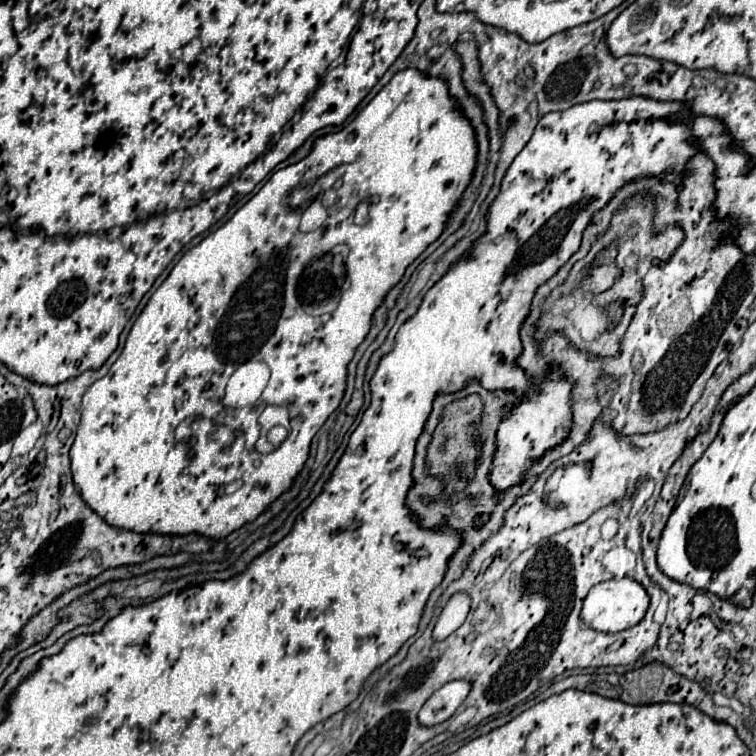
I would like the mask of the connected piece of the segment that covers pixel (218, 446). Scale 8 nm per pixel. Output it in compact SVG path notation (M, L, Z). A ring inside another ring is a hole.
M403 69L401 73L395 73L395 77L373 97L373 101L365 109L359 111L359 115L347 127L343 127L339 133L329 133L325 137L319 137L315 141L313 153L309 157L305 157L297 165L291 165L287 169L281 169L281 171L273 173L273 177L267 181L267 185L263 185L263 189L257 193L257 197L251 203L245 203L225 225L221 225L221 229L213 231L207 239L203 239L197 247L193 247L191 251L187 251L179 259L179 263L173 267L173 273L169 273L169 277L157 287L157 291L151 295L149 303L145 305L145 309L141 311L137 321L133 323L133 329L127 337L127 343L125 343L119 359L111 365L109 373L103 379L95 381L87 389L87 393L83 395L81 423L79 423L79 429L77 429L75 443L71 446L73 481L81 489L83 501L95 513L99 513L109 525L115 525L119 529L137 531L137 533L163 533L163 535L199 533L199 535L207 535L211 539L223 539L229 533L233 533L235 529L239 529L241 525L245 525L247 521L253 521L257 515L261 515L271 501L275 501L283 491L287 491L291 487L295 475L301 471L303 463L309 457L309 443L311 443L313 435L319 431L319 427L327 421L327 417L339 407L339 403L343 399L345 381L347 381L347 365L353 359L353 353L355 353L357 345L369 333L371 317L373 317L375 309L381 305L387 291L395 283L401 281L407 265L413 263L425 251L425 247L441 235L441 231L445 229L447 215L451 213L459 195L467 187L467 183L469 183L469 179L475 171L475 165L477 165L477 161L475 161L475 133L471 133L471 125L467 125L467 121L463 121L463 117L459 117L459 113L455 113L455 109L451 109L451 95L447 91L447 83L439 77L423 77L423 73L419 73L417 69ZM319 189L321 189L321 203L327 207L329 217L325 219L325 223L317 231L301 233L299 231L299 219L301 219L303 211L297 211L297 209L301 209L301 207L307 209L307 205L319 197ZM359 201L369 203L369 221L365 225L355 225L353 223L353 213L355 213L355 207L359 205ZM339 243L345 243L351 249L349 257L347 257L349 289L343 291L343 295L339 299L339 305L331 315L311 317L303 311L303 307L297 299L297 293L295 293L299 275L305 269L305 265L317 255L317 251L329 251L331 247L335 247ZM247 361L265 361L269 365L269 369L271 369L269 385L267 385L265 393L257 399L255 405L245 407L245 409L225 407L221 403L221 399L225 395L225 381L233 375L233 371L241 363L247 363ZM269 404L286 406L291 425L289 430L282 426L276 426L268 432L268 440L275 449L271 453L267 453L267 457L263 457L263 453L257 453L253 445L259 437L257 417ZM191 415L195 415L197 421L193 425L195 443L191 445L191 451L189 451L189 445L177 445L175 443L173 431L181 421L185 421Z

